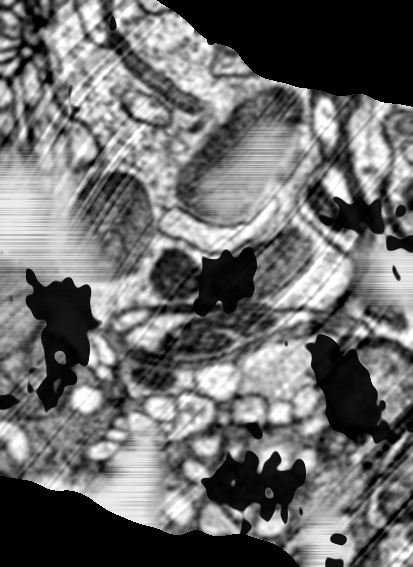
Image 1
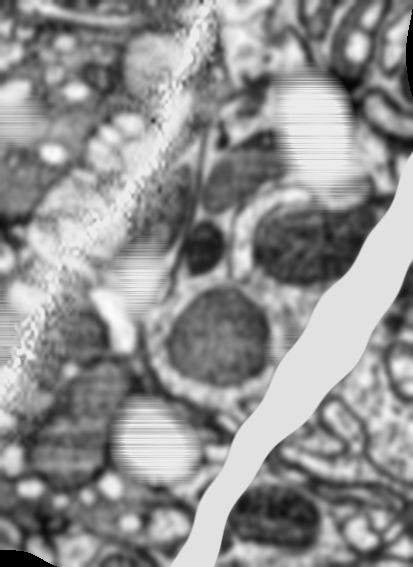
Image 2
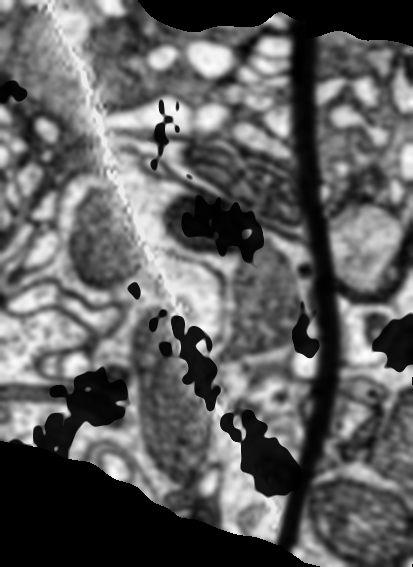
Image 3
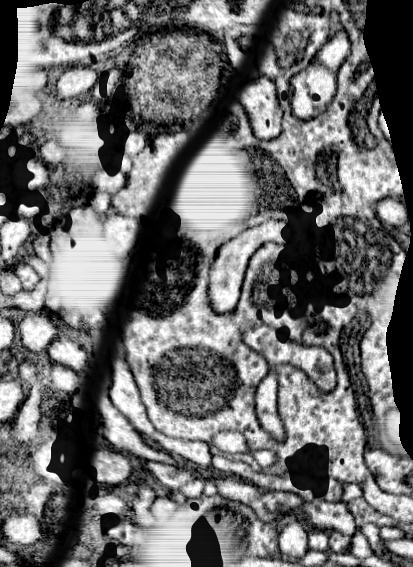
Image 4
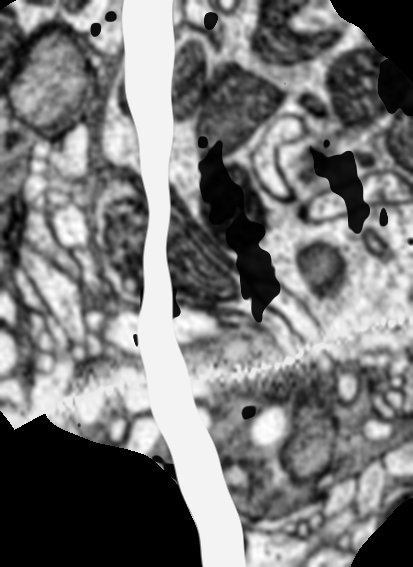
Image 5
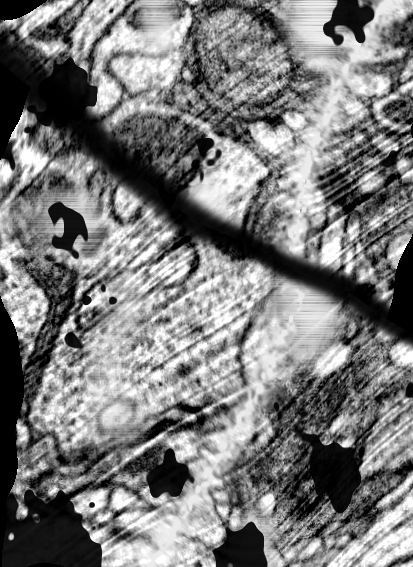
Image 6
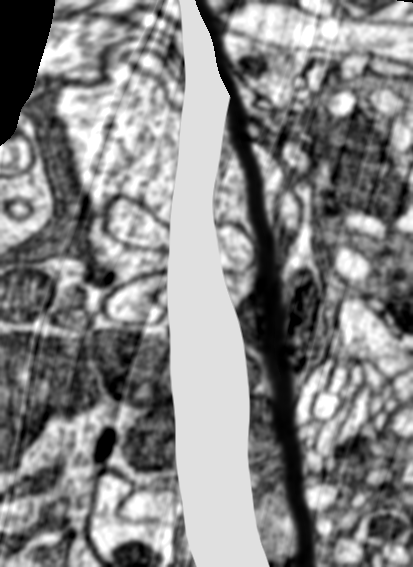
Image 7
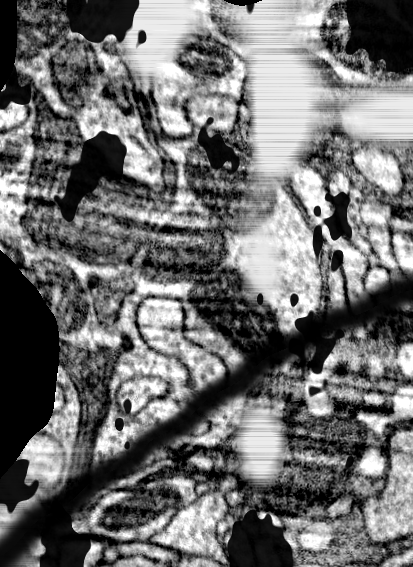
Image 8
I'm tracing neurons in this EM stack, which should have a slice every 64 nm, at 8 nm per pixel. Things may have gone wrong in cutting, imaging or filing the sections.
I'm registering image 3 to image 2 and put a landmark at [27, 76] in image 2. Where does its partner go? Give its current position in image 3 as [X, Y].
[385, 108]

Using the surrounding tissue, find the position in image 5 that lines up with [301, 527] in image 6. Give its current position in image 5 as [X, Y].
[335, 468]

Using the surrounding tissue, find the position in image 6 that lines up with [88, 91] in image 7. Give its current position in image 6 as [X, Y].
[51, 422]

